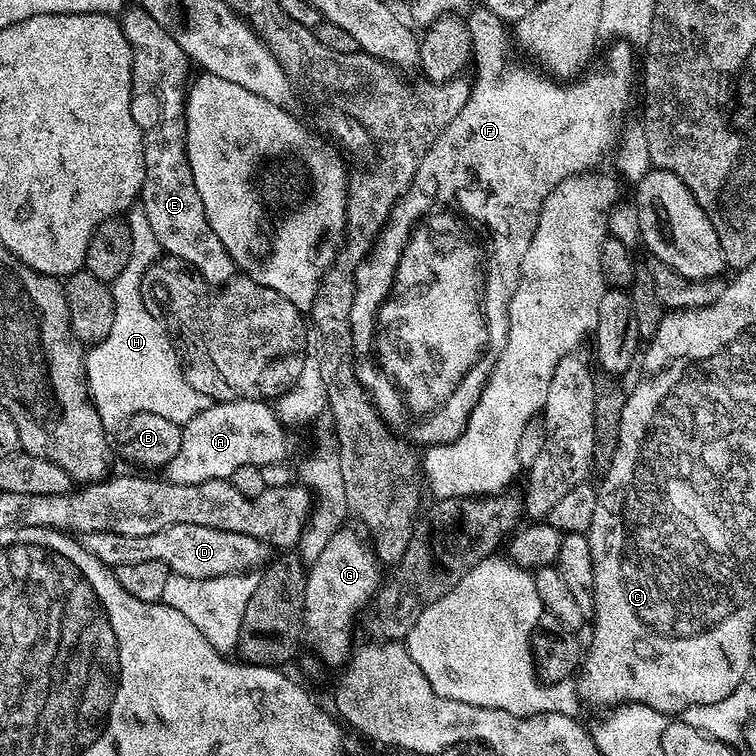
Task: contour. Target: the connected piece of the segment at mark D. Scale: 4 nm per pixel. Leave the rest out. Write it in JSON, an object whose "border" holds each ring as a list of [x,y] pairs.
{"border":[[[175,524],[166,526],[166,530],[158,530],[158,534],[137,536],[86,532],[78,541],[107,568],[114,570],[118,566],[130,566],[137,562],[162,562],[169,573],[188,579],[210,579],[220,575],[252,572],[267,565],[270,559],[270,549],[261,540],[250,538],[246,534],[234,534],[234,530],[214,530],[214,526]]]}

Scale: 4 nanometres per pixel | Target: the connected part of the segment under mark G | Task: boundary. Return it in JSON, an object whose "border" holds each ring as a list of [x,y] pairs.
{"border":[[[355,527],[352,528],[339,528],[323,548],[318,560],[307,565],[304,599],[306,644],[313,648],[311,651],[316,659],[332,668],[347,662],[352,652],[352,623],[355,620],[357,623],[362,609],[375,596],[382,583],[382,565],[371,543]]]}

